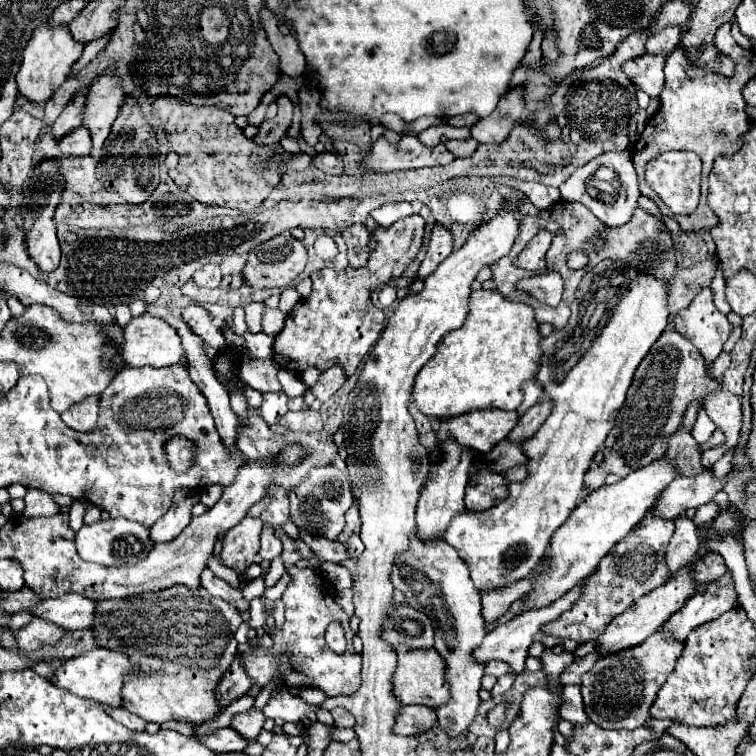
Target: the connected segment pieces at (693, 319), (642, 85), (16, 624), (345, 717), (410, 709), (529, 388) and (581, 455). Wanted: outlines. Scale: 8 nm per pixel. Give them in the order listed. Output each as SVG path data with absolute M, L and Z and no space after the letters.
M705 288L685 310L675 316L675 330L691 340L703 354L705 364L709 364L721 354L733 326L725 314L715 308L713 294L709 288Z
M643 54L641 58L625 62L623 70L637 90L647 92L651 98L659 98L663 90L663 66L665 66L665 54L659 56Z
M17 612L17 614L13 614L13 618L11 618L11 622L9 622L9 628L11 628L13 632L17 632L19 628L27 626L27 622L31 622L31 620L33 620L31 614L27 614L27 612Z
M335 708L335 710L331 710L331 714L335 718L335 726L337 728L351 728L355 724L353 714L349 714L345 708Z
M403 706L401 716L397 716L395 734L415 736L425 734L437 726L437 714L429 706Z
M531 380L531 382L527 382L525 384L525 398L523 398L523 402L516 410L519 416L523 416L529 406L533 406L533 404L537 404L537 400L541 398L541 388L539 388L539 384L535 382L535 380Z
M603 260L583 276L575 292L575 300L571 306L573 314L569 318L569 324L565 326L565 330L555 330L553 334L543 338L543 362L541 370L537 372L537 380L545 388L545 392L551 394L553 412L543 422L541 430L537 430L537 434L529 438L523 446L525 454L529 456L527 478L523 482L509 484L509 498L505 498L505 502L497 502L497 506L491 506L485 512L459 514L457 518L453 518L449 530L445 532L445 542L459 552L461 560L471 570L471 578L477 590L505 586L531 574L543 558L545 550L549 548L553 532L575 510L583 488L583 474L587 472L591 458L597 450L601 450L609 430L613 428L615 416L619 414L619 408L625 402L625 394L633 380L637 364L667 328L669 312L665 302L665 282L649 278L645 274L637 274L633 268L621 262Z

